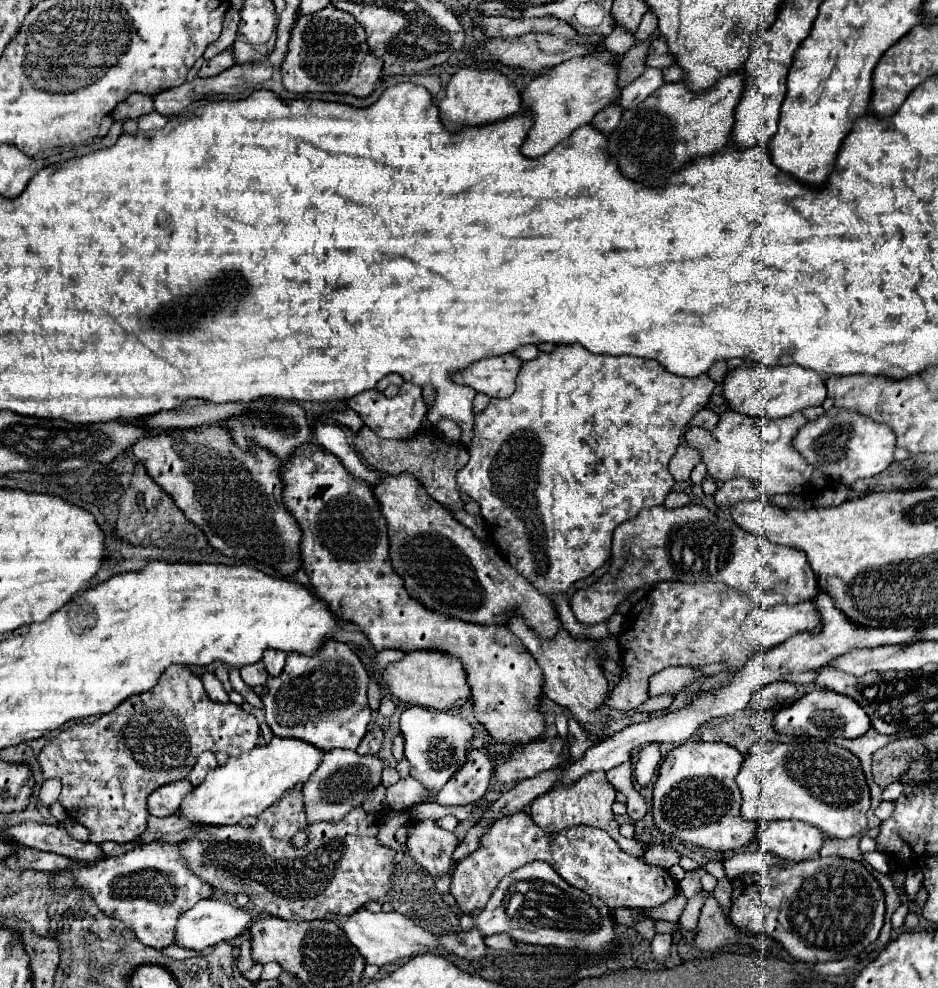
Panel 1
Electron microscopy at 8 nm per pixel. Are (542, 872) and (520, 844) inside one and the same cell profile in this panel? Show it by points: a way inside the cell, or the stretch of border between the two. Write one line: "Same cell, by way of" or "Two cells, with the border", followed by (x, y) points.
Two cells, with the border (509, 875), (511, 875), (511, 872), (521, 868), (521, 866), (525, 866), (525, 864), (543, 861), (547, 862), (568, 883)

